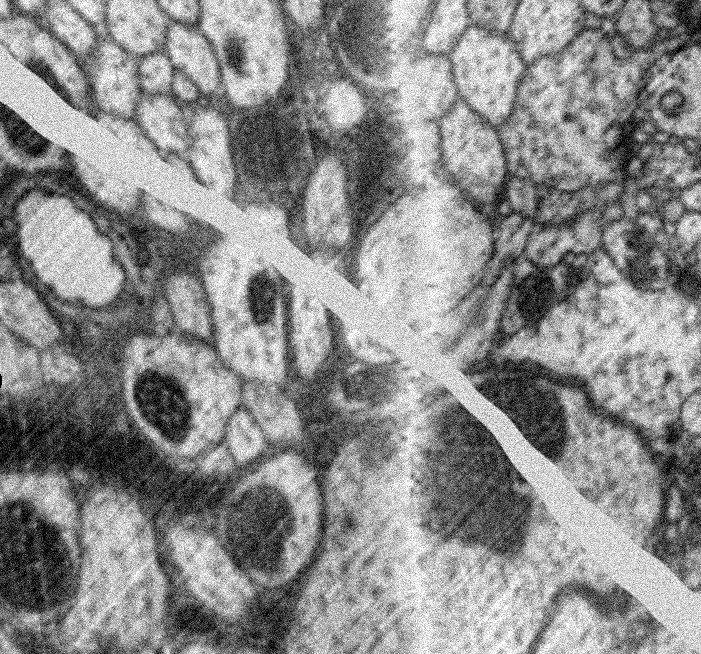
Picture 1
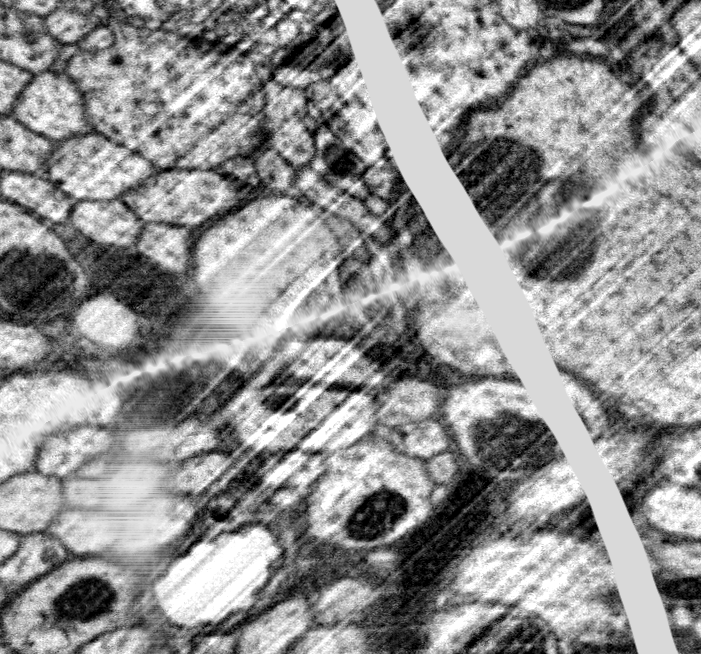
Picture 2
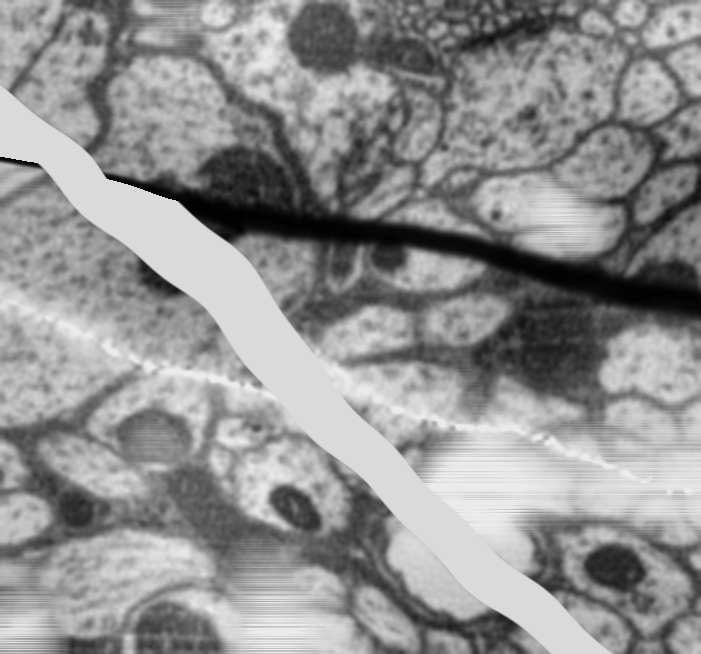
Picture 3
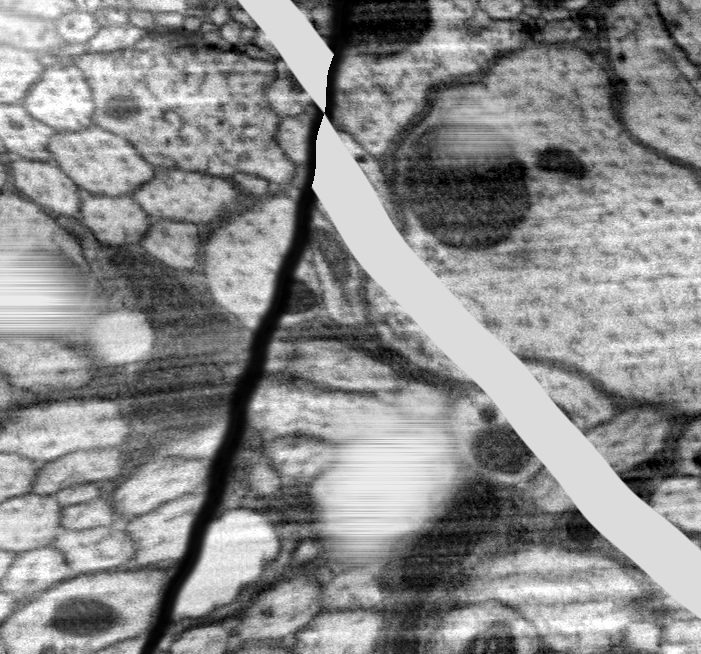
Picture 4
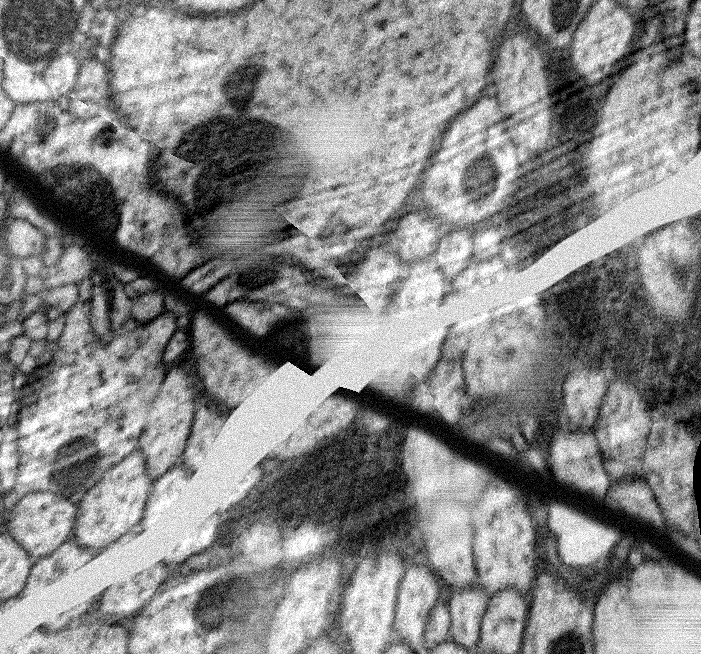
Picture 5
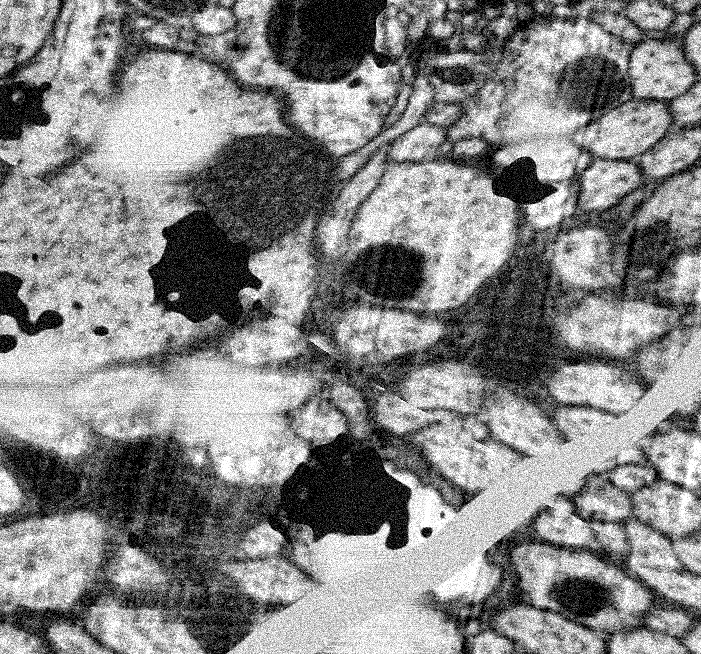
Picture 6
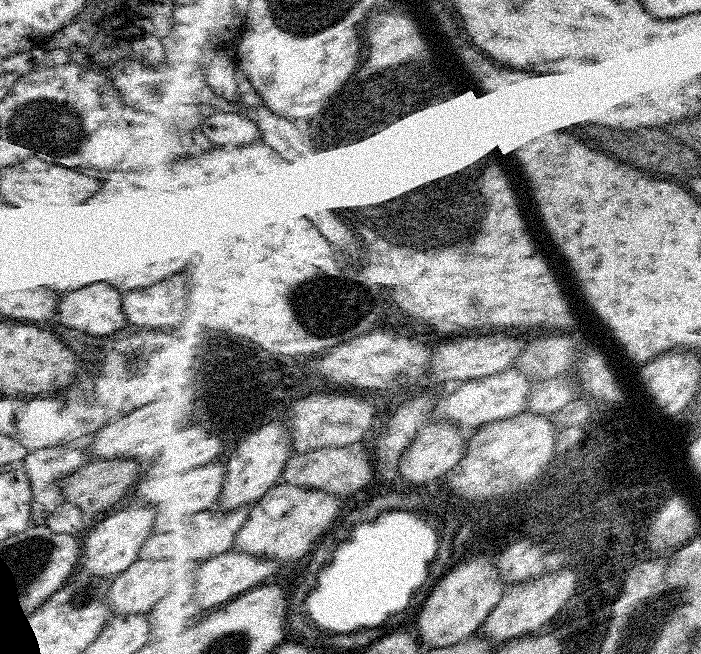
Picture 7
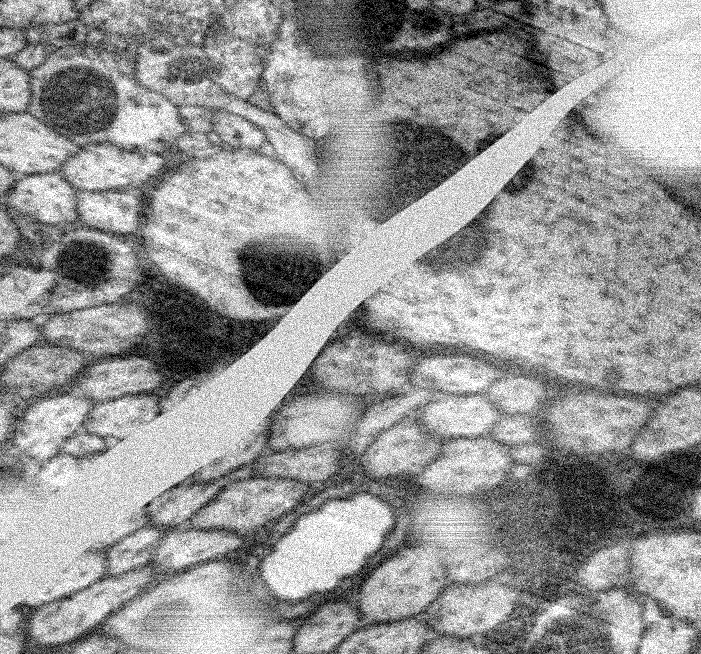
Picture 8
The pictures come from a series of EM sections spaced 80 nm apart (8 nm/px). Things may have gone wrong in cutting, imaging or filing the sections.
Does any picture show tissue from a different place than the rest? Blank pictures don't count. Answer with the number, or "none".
none

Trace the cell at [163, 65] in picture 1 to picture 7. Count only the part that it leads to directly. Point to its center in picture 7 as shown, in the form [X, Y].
[206, 536]

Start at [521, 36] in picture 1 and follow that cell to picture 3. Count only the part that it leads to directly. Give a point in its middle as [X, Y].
[644, 93]

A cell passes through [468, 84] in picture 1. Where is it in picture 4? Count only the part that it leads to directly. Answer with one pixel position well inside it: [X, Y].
[102, 164]

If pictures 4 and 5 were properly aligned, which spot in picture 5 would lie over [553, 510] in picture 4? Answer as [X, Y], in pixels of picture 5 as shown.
[551, 143]

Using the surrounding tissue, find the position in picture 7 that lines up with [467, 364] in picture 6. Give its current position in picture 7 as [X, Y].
[282, 409]

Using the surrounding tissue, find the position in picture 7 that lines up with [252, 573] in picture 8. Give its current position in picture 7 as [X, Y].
[315, 595]

